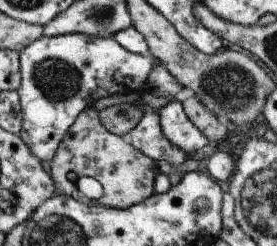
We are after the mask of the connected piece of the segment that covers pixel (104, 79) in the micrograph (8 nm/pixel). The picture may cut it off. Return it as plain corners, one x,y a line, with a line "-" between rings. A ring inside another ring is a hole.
80,33
41,36
20,51
22,80
17,93
22,111
22,128
19,133
21,139
41,161
51,161
59,142
81,112
91,108
105,94
111,96
114,93
136,92
143,95
147,89
149,72
157,65
160,63
153,55
127,51
112,37
98,38

